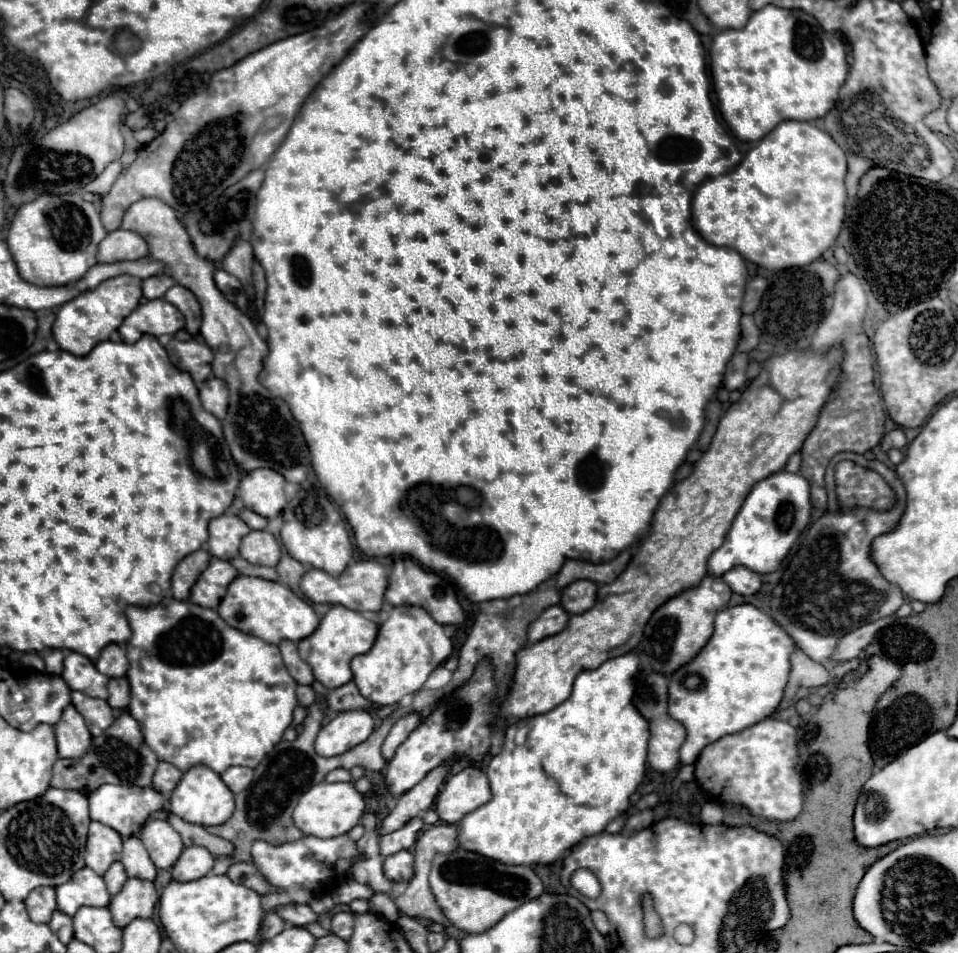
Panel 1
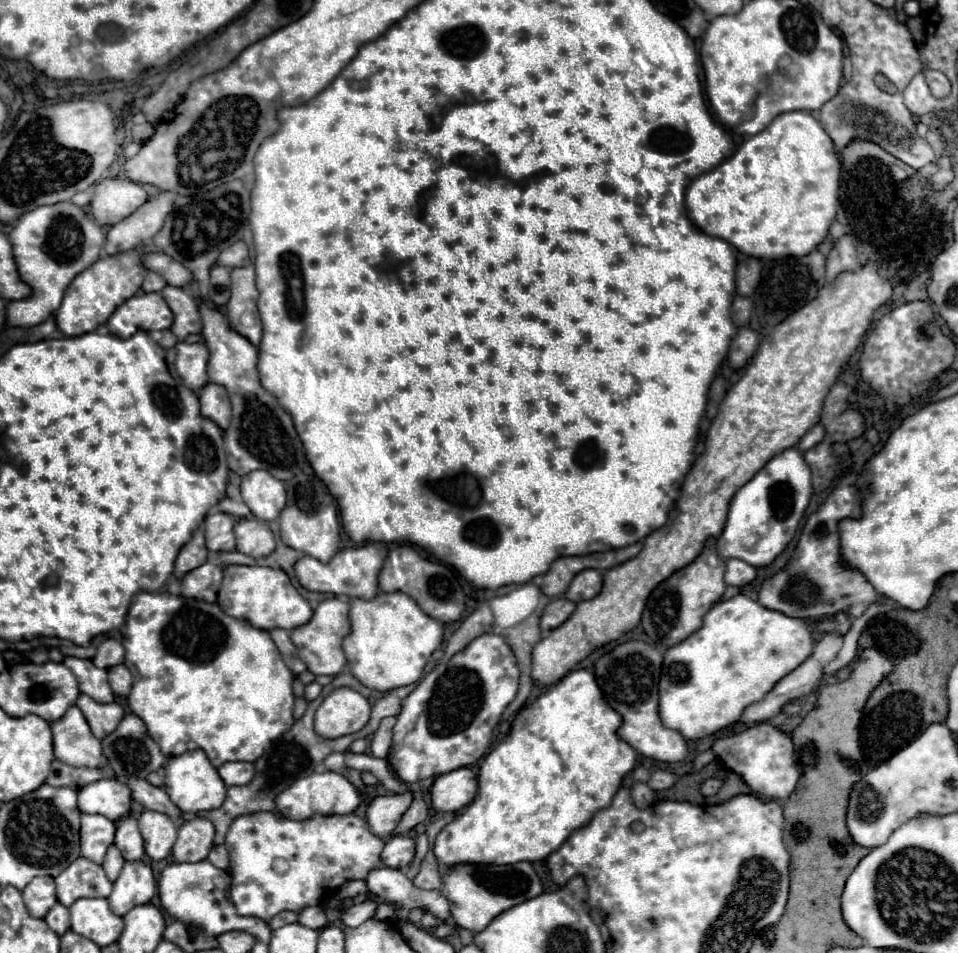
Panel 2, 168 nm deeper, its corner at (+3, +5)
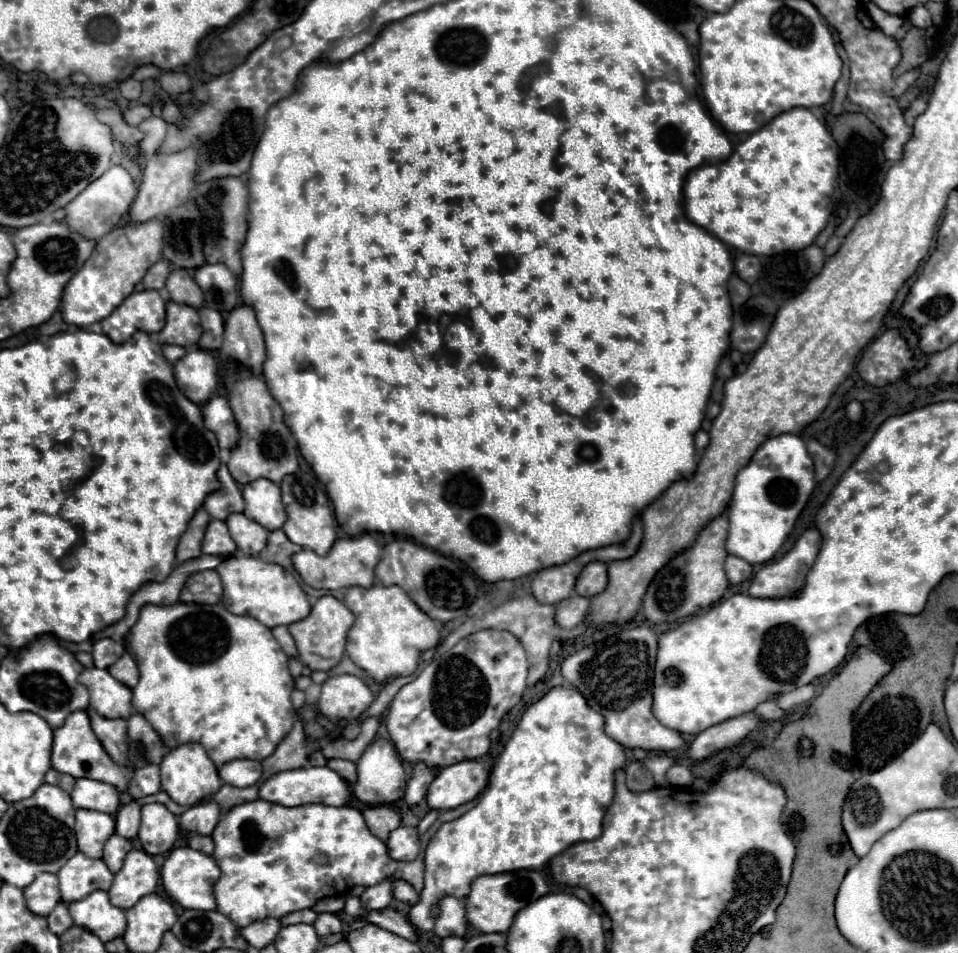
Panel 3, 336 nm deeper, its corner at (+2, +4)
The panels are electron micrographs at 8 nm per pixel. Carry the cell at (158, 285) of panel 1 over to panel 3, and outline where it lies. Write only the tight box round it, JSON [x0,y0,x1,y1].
[142,261,170,289]

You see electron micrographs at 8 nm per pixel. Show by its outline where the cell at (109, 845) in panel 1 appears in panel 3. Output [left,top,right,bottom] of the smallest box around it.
[76,811,114,859]

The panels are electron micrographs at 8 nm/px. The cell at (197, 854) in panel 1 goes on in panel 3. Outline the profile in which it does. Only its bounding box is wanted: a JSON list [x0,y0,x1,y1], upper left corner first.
[180,803,220,835]

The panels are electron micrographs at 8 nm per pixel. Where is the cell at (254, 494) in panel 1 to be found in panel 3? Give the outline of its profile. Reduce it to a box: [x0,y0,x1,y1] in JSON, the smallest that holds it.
[242,479,286,531]

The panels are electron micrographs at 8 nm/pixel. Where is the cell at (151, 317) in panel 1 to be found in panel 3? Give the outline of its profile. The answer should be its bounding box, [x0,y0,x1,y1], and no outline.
[102,291,166,343]

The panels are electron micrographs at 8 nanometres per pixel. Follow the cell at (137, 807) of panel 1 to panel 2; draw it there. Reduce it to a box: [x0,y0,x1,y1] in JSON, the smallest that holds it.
[77,778,131,822]

